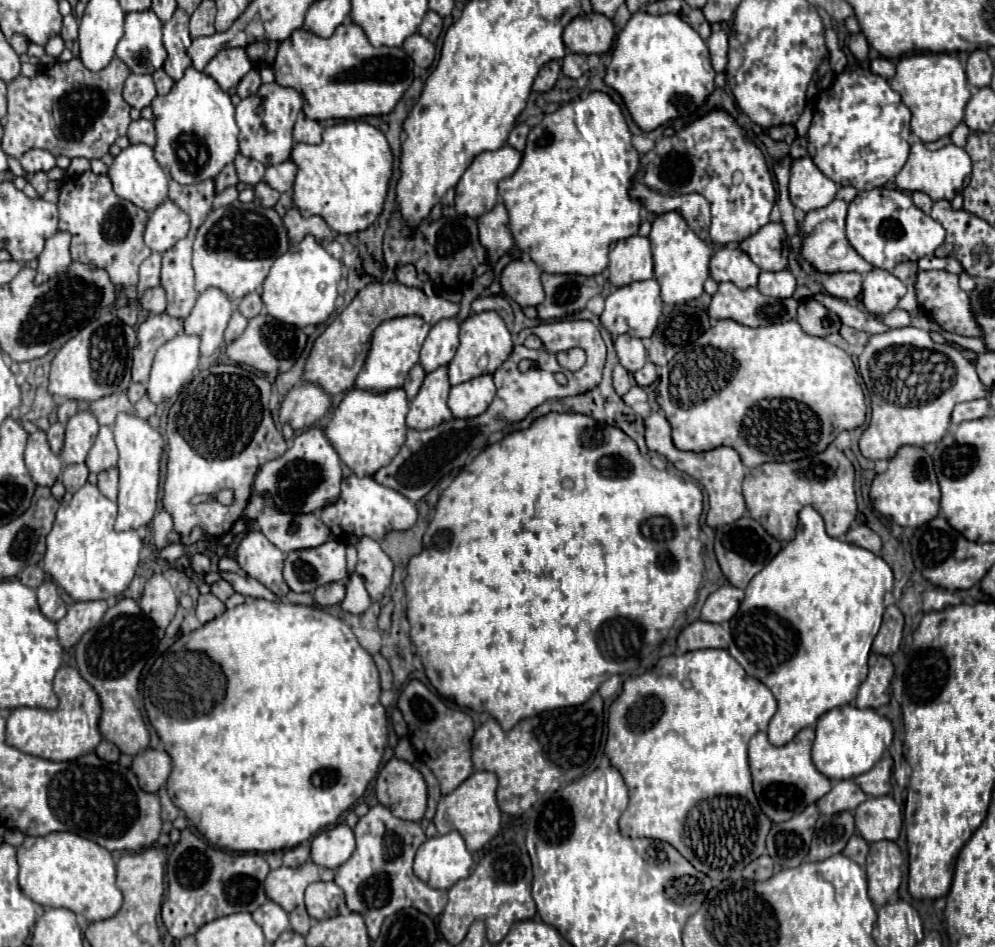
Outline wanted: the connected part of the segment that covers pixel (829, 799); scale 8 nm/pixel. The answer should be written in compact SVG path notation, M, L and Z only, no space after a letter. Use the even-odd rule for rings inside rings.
M836 781L828 795L816 801L820 813L824 815L836 815L840 811L854 811L862 801L866 799L866 793L852 781Z

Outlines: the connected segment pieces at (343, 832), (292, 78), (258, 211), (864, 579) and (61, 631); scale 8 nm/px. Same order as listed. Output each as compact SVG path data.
M340 823L340 825L326 829L326 831L320 831L312 839L310 859L318 867L336 869L344 861L350 859L354 847L356 847L356 841L354 841L352 829L346 823Z
M342 23L328 39L296 29L280 43L272 65L276 83L296 89L304 99L306 117L316 121L388 115L410 87L412 67L402 49L372 47L356 23Z
M232 201L230 205L212 211L196 233L192 251L196 291L204 293L208 287L216 287L232 301L242 299L252 291L260 291L272 263L284 255L288 247L290 241L286 229L274 209L264 209L256 203Z
M804 507L798 513L796 537L752 577L746 587L746 599L730 621L734 637L734 647L730 649L732 657L750 677L770 687L778 701L778 711L768 725L768 739L772 745L786 745L800 729L816 725L822 713L854 701L868 673L870 647L884 613L882 601L893 586L892 569L880 555L830 537L816 509Z
M78 601L78 603L72 603L68 607L66 617L56 623L58 641L60 641L62 649L74 647L80 641L80 637L102 619L106 609L108 609L106 601Z

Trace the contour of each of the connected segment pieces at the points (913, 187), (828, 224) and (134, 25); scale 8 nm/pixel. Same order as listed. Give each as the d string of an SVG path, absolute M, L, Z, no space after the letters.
M914 143L910 149L910 157L908 163L900 169L900 175L896 175L896 187L902 191L922 191L926 193L932 201L952 201L956 193L960 193L964 189L964 185L970 179L970 171L972 171L972 161L968 157L968 153L962 147L956 147L954 143L944 145L942 149L930 151L924 147L924 143Z
M834 199L828 203L828 207L820 207L816 211L808 211L806 217L798 223L798 233L802 237L802 245L798 251L798 261L810 265L810 273L814 275L832 275L840 271L858 271L858 273L868 273L872 269L870 263L866 263L854 247L848 243L844 235L844 219L846 219L848 205L840 199Z
M138 11L128 13L124 21L124 37L116 47L116 57L130 67L132 73L154 73L162 67L166 59L166 51L162 45L162 23L154 11Z

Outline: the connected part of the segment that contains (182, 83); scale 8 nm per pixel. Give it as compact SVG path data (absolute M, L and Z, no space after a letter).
M188 67L184 77L174 83L172 91L164 97L154 97L154 127L156 145L154 159L168 169L170 177L180 185L204 183L214 179L238 153L238 125L234 119L234 105L230 95L206 73Z

